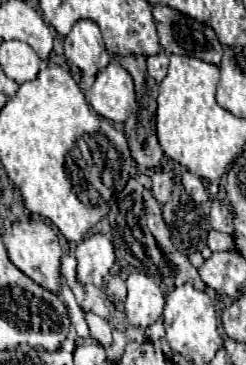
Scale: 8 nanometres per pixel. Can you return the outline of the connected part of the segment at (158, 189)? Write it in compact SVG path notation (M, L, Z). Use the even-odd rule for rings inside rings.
M164 169L164 171L158 171L152 175L152 189L150 191L160 205L164 205L172 197L172 179L174 179L172 169Z

